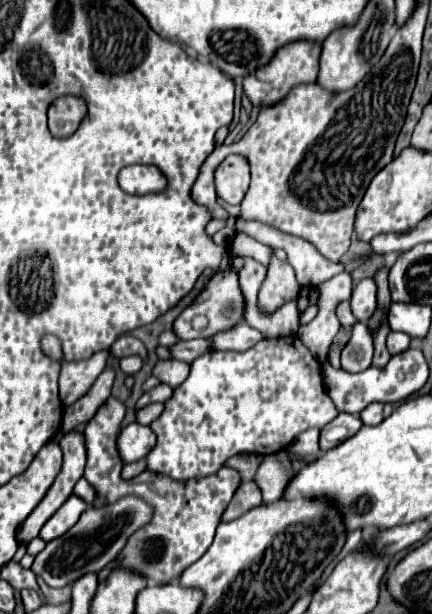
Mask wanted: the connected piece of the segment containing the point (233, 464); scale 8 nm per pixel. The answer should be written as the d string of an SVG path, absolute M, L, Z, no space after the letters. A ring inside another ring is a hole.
M232 456L224 466L230 466L234 470L238 470L242 474L244 482L246 482L246 480L254 478L260 462L262 462L262 456Z

